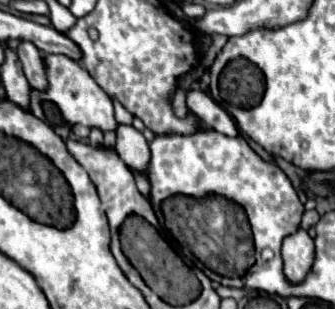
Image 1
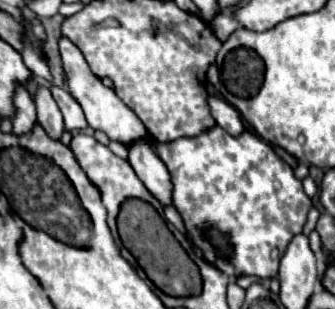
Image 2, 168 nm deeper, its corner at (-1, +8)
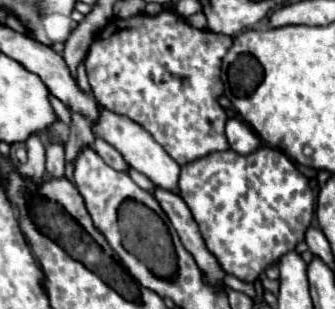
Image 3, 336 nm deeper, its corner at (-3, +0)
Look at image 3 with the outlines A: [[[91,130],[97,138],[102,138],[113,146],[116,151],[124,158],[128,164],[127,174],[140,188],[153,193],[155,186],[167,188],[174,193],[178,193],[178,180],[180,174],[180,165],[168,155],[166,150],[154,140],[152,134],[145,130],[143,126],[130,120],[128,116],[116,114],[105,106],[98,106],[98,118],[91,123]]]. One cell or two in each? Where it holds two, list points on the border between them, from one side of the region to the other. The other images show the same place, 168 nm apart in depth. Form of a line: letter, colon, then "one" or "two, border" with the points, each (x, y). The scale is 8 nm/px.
A: two, border (129, 167), (131, 166), (143, 173), (155, 185)

